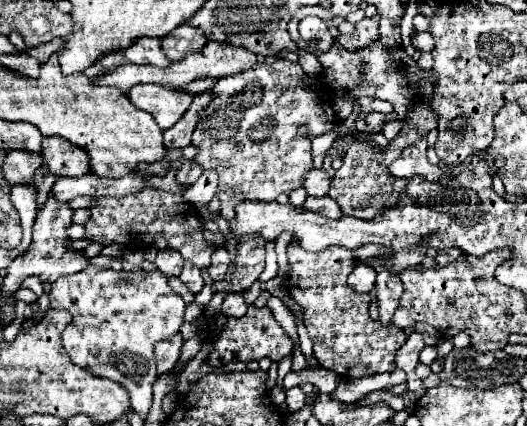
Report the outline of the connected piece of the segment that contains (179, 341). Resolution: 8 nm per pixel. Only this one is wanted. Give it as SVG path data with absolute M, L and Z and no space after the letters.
M174 334L166 340L160 340L154 346L154 354L156 354L156 362L158 362L158 376L168 374L172 370L172 366L178 362L180 358L180 350L184 346L184 338L182 334Z

